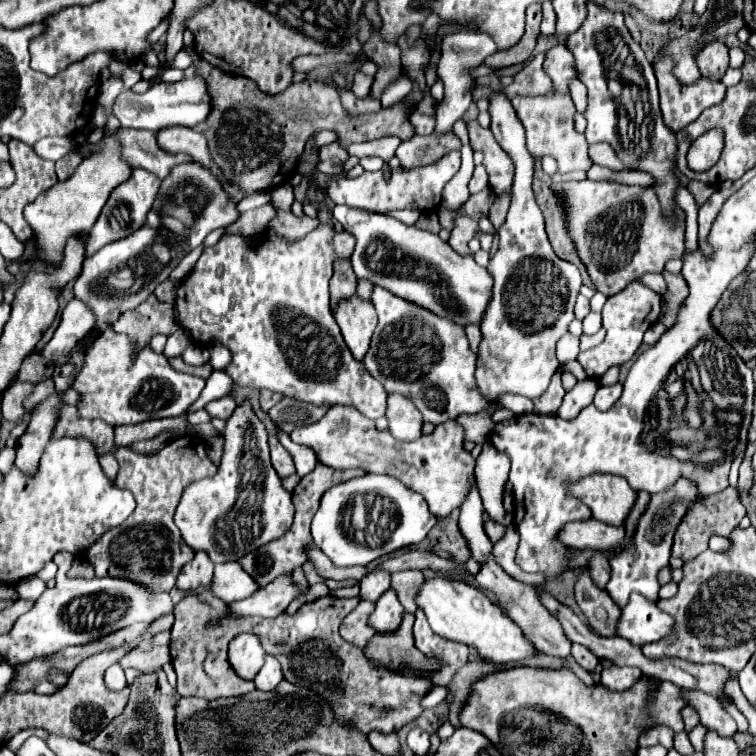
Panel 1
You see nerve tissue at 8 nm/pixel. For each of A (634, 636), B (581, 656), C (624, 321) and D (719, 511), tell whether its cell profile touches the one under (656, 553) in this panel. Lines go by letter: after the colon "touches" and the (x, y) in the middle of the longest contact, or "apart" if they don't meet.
A: touches (641, 595)
B: apart
C: apart
D: touches (682, 517)

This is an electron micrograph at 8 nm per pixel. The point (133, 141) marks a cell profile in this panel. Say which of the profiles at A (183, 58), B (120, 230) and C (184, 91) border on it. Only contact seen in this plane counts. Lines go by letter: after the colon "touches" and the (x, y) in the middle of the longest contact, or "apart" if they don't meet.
A: apart
B: touches (147, 171)
C: touches (138, 128)

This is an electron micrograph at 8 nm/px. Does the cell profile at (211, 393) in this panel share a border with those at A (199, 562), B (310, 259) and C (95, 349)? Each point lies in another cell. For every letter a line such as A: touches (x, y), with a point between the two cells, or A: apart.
A: apart
B: touches (229, 376)
C: touches (198, 396)

